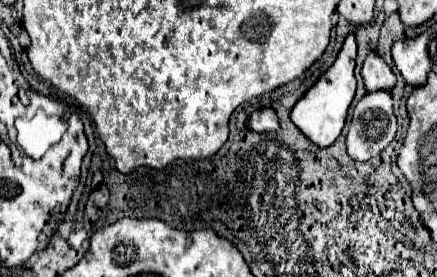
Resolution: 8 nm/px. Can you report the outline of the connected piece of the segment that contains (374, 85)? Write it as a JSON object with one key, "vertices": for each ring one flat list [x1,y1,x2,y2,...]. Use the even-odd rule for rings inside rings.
{"vertices":[[373,53,367,55,361,75,367,91,391,91,397,81,391,67,379,55,373,55]]}

